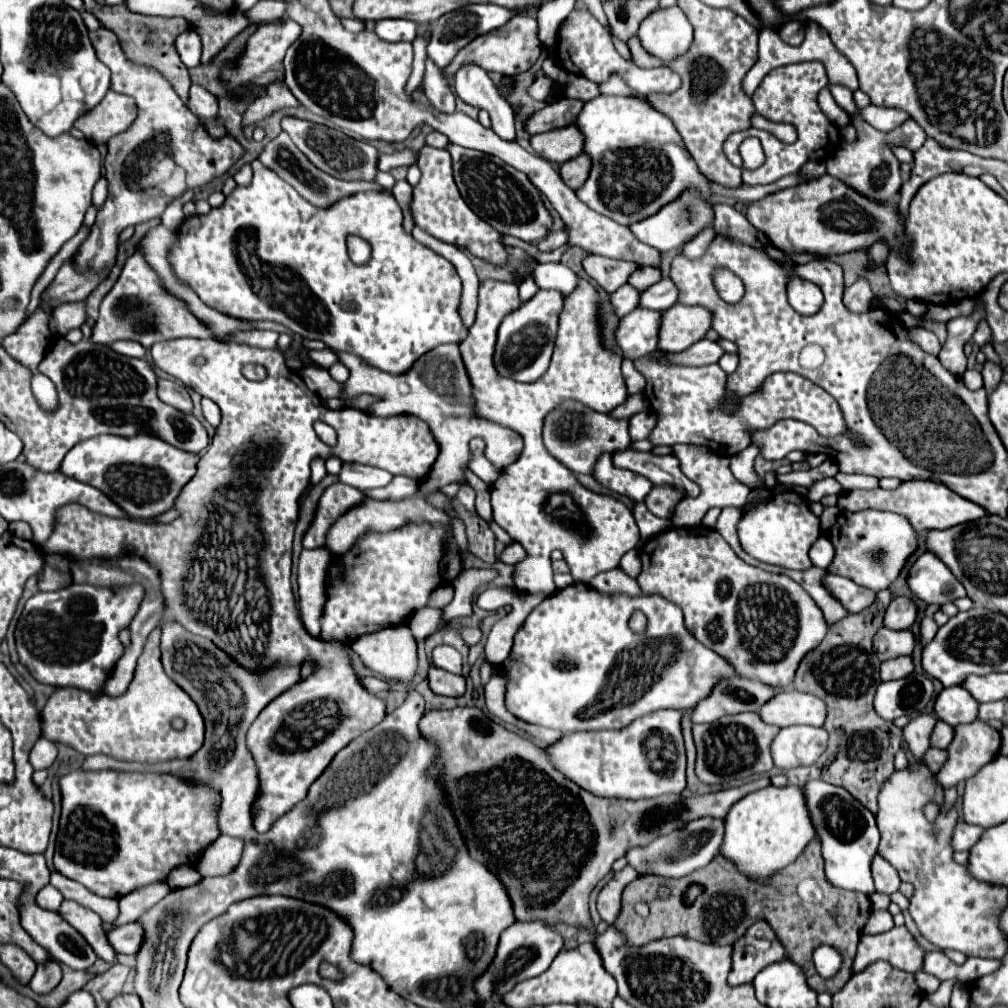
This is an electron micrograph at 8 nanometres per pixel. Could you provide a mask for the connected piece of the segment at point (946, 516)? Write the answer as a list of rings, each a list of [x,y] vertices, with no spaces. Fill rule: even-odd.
[[[904,481],[900,483],[898,489],[886,491],[886,489],[876,489],[876,491],[850,491],[850,493],[840,493],[838,497],[838,507],[842,511],[862,511],[862,509],[878,509],[878,511],[890,511],[890,513],[900,513],[904,515],[912,527],[922,533],[928,529],[948,529],[960,523],[970,523],[986,515],[984,507],[976,507],[976,503],[966,501],[964,497],[956,495],[948,487],[934,483],[934,481]]]

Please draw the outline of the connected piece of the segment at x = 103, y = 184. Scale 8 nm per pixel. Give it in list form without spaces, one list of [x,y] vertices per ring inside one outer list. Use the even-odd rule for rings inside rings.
[[[100,177],[100,179],[98,179],[98,183],[96,183],[96,187],[94,187],[94,197],[92,197],[92,203],[94,203],[96,207],[100,207],[100,205],[104,203],[106,195],[108,195],[108,181],[106,181],[104,177]]]

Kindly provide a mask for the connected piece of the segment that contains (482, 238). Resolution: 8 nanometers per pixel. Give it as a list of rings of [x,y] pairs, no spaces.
[[[424,145],[418,155],[418,167],[424,173],[420,177],[420,183],[414,187],[412,203],[410,203],[414,225],[418,225],[420,229],[424,229],[426,233],[430,233],[432,237],[436,237],[444,243],[464,247],[470,253],[474,253],[476,257],[482,257],[494,265],[504,265],[506,249],[500,243],[500,233],[496,229],[492,229],[486,221],[482,221],[462,199],[462,195],[454,183],[454,177],[452,177],[450,153],[446,149]]]

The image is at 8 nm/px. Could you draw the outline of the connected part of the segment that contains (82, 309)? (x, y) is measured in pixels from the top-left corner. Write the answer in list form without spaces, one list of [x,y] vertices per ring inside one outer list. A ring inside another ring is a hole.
[[[86,301],[76,303],[62,303],[52,311],[50,331],[54,335],[66,335],[70,329],[80,327],[86,321]]]

